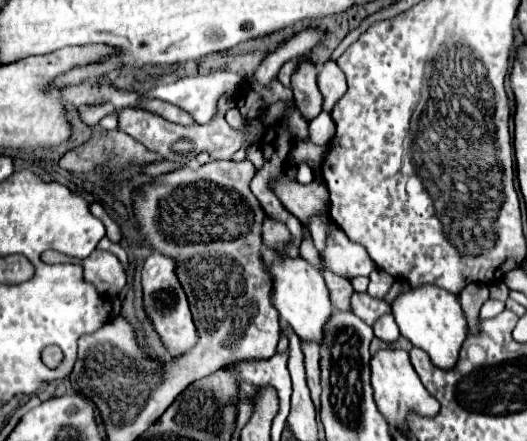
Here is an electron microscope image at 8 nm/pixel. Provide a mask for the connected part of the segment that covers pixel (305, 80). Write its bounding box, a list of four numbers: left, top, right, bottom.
[292,62,324,122]

